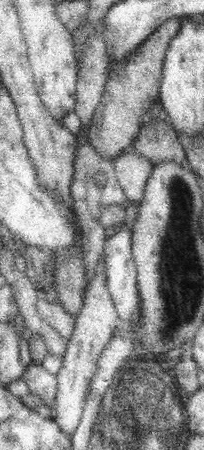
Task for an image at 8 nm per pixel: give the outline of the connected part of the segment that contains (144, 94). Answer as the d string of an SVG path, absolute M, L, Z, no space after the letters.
M183 16L171 17L164 21L141 43L141 47L130 53L128 60L122 66L117 66L110 72L101 101L93 111L91 123L87 125L87 140L97 150L99 156L115 160L119 154L131 151L133 140L144 125L146 111L149 111L156 100L159 100L165 54L169 41L173 41L177 31L181 29L182 19Z

